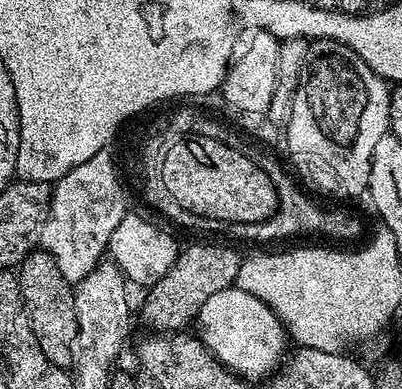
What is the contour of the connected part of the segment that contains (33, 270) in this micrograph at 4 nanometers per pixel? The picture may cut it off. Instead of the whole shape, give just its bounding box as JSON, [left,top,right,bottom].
[17,247,77,367]

